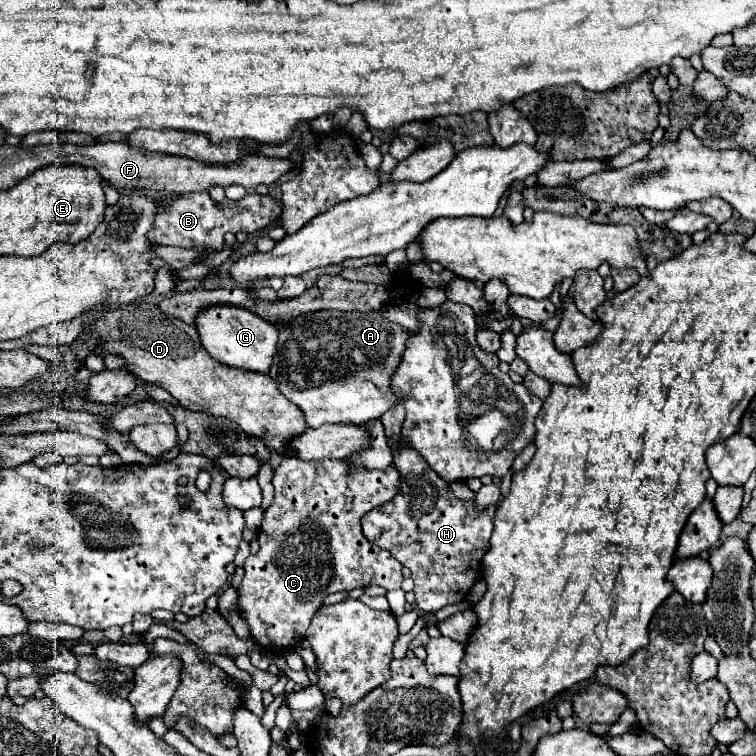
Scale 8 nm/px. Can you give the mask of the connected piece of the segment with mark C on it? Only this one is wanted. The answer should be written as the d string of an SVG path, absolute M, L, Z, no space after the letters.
M283 458L283 462L279 464L279 468L275 470L273 474L273 486L275 486L275 498L273 498L273 504L265 510L265 518L263 518L263 524L261 524L261 530L259 530L259 552L255 556L249 556L245 560L245 576L243 576L243 584L239 588L239 608L241 608L241 616L247 620L249 624L249 630L251 630L251 636L267 650L273 650L277 654L285 654L289 650L293 650L303 638L305 638L305 632L311 624L311 618L313 614L319 610L323 598L327 594L333 594L333 592L349 592L349 590L355 590L355 588L365 588L365 586L371 586L371 584L377 584L377 586L383 586L385 590L397 590L401 588L401 582L403 582L403 574L401 574L401 564L391 556L387 554L387 550L381 550L379 546L367 542L367 538L363 538L363 532L361 532L361 516L367 514L369 510L377 508L377 506L383 506L387 504L389 500L393 500L393 496L399 492L399 472L389 466L387 470L351 470L347 466L347 462L295 462L295 458Z

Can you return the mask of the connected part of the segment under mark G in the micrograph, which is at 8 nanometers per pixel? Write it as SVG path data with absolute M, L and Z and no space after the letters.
M213 304L203 308L195 316L195 328L199 332L201 346L215 360L223 362L225 366L267 374L271 366L271 356L275 354L275 342L277 342L277 328L271 322L259 318L257 314L241 306Z

